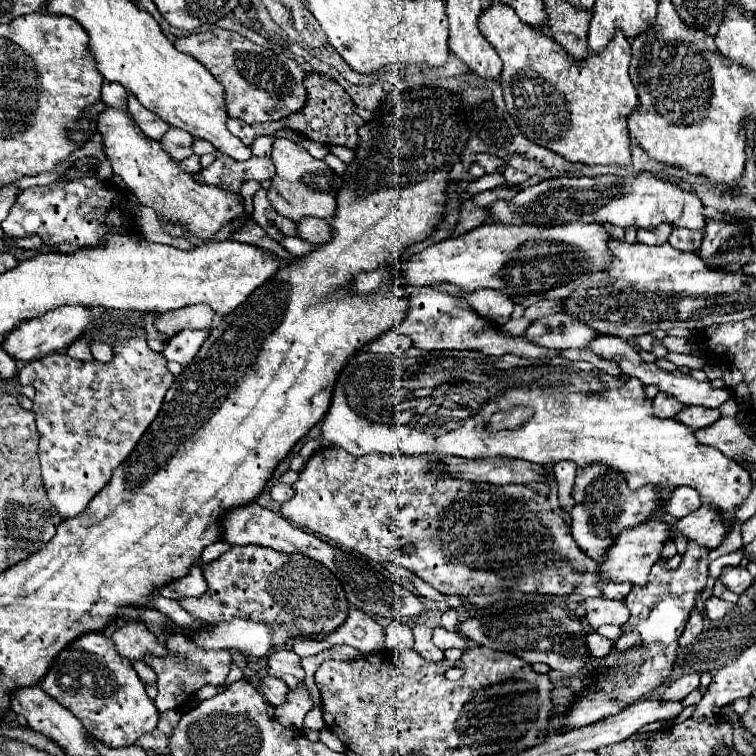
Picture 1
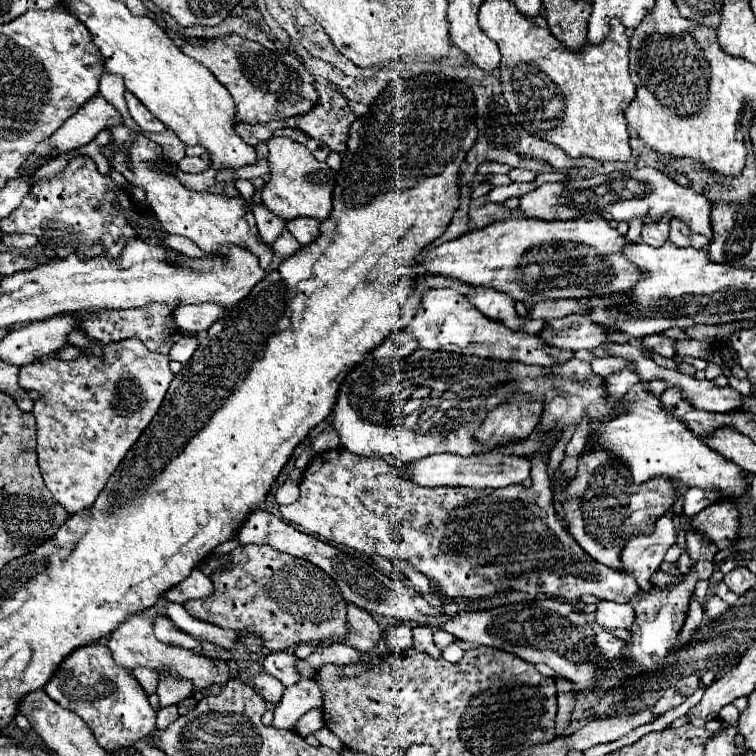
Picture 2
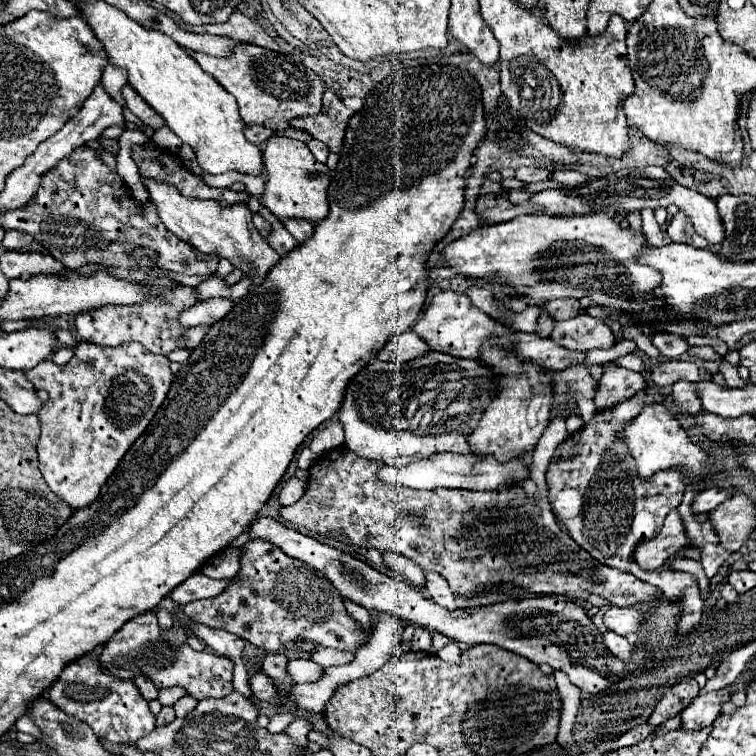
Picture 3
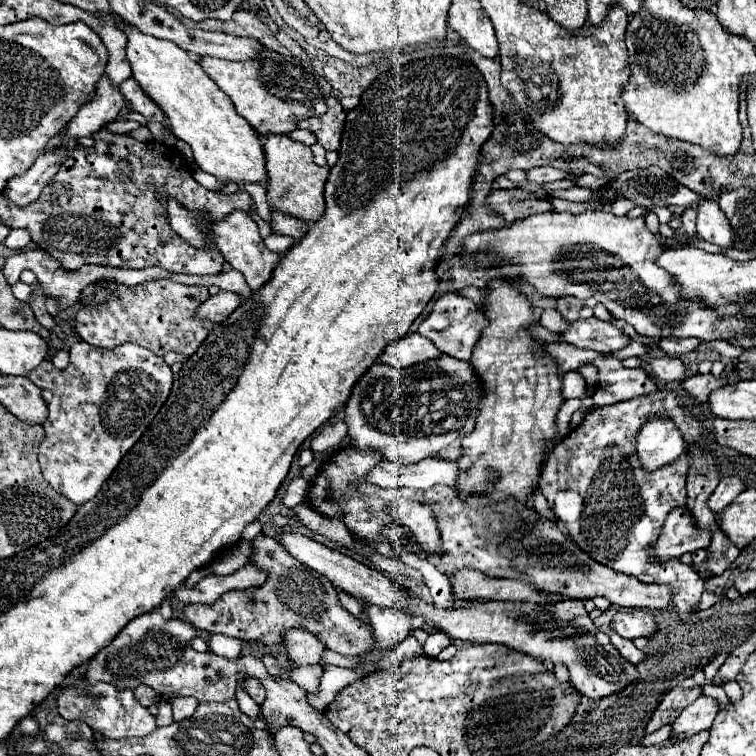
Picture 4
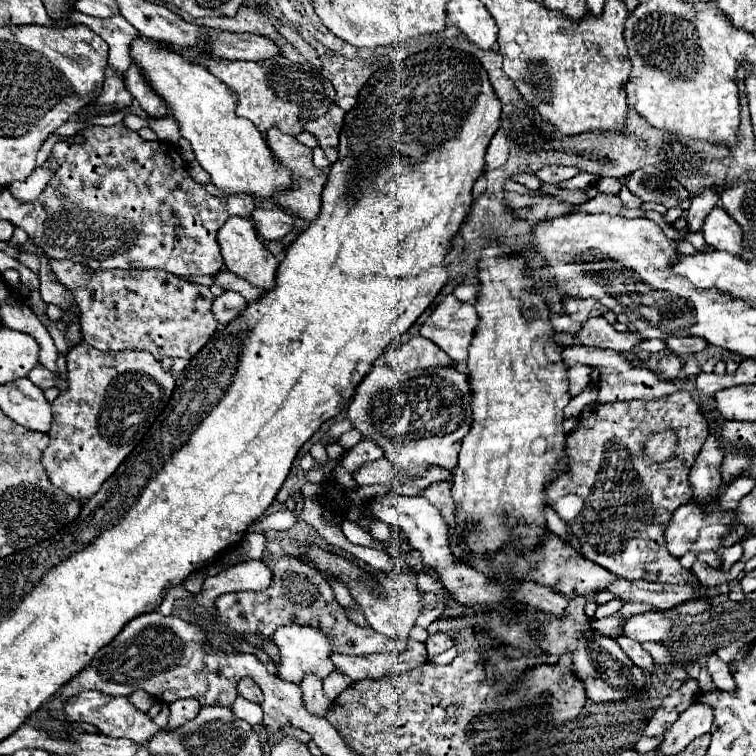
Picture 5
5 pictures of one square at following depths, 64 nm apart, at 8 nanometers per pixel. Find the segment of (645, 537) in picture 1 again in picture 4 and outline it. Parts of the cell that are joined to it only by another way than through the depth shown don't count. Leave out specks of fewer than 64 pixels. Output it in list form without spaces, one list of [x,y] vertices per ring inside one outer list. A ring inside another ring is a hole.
[[[676,508],[668,514],[662,534],[658,536],[656,544],[652,544],[652,552],[656,560],[672,560],[684,552],[706,548],[708,544],[710,534],[696,528],[686,508]]]

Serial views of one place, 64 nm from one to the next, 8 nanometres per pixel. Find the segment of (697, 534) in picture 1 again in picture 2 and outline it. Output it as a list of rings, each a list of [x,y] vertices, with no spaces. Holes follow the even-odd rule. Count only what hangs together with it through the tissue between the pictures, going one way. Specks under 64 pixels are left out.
[[[718,502],[688,518],[688,526],[690,530],[708,536],[716,544],[716,548],[722,550],[736,538],[738,516],[740,514],[732,502]]]

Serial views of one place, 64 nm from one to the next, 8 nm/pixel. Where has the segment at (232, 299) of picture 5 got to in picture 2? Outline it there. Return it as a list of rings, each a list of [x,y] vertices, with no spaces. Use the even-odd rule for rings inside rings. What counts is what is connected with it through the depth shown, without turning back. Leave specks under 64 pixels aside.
[[[196,304],[196,306],[178,306],[176,312],[172,312],[172,318],[176,320],[176,326],[186,332],[204,332],[222,314],[224,308],[220,308],[218,304]]]

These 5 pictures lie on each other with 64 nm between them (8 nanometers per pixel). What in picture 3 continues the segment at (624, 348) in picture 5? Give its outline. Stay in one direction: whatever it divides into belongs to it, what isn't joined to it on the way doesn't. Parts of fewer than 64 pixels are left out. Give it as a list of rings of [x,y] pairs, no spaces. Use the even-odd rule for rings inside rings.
[[[578,314],[564,322],[554,322],[550,340],[580,352],[588,352],[592,348],[610,348],[614,344],[612,330],[600,318],[586,314]]]

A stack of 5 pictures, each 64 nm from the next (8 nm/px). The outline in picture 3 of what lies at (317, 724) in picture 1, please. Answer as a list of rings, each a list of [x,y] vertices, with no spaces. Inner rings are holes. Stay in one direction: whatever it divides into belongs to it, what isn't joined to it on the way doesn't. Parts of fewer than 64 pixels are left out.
[[[296,718],[284,732],[300,746],[308,746],[308,732],[312,730],[312,722],[308,718]]]

